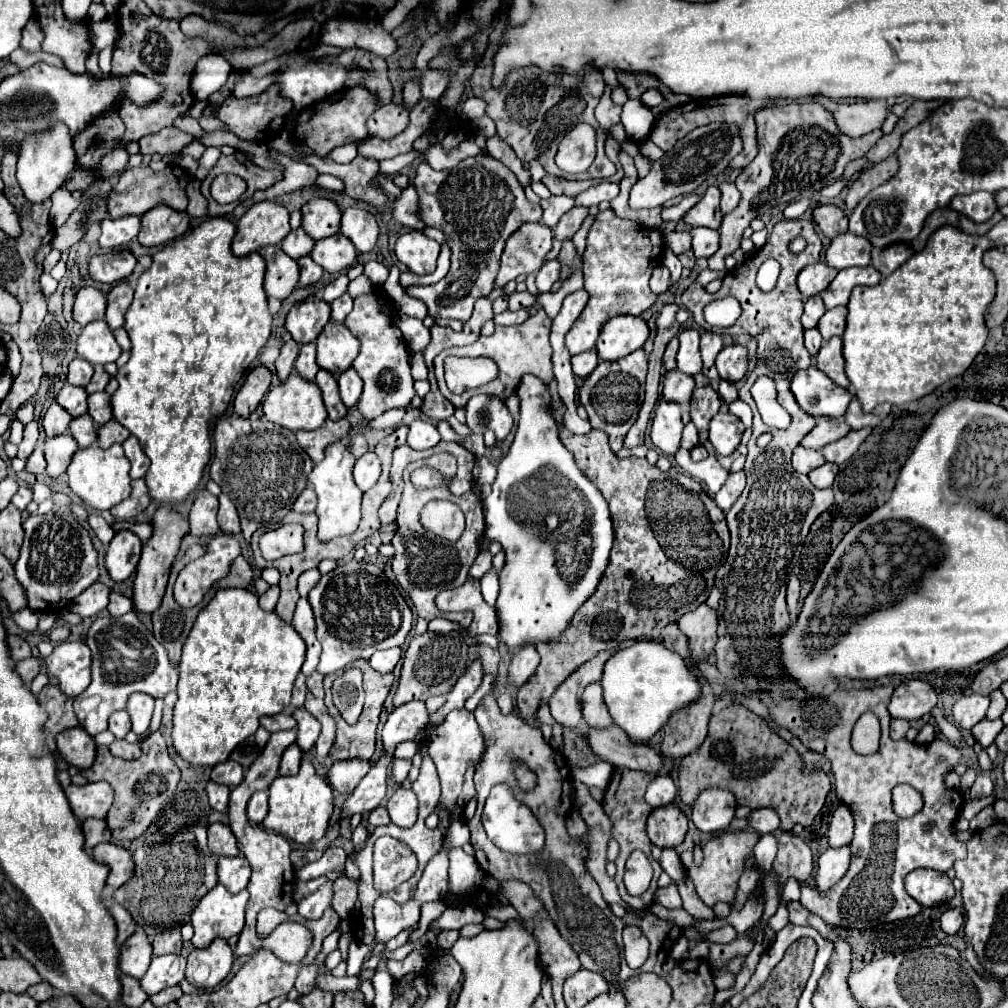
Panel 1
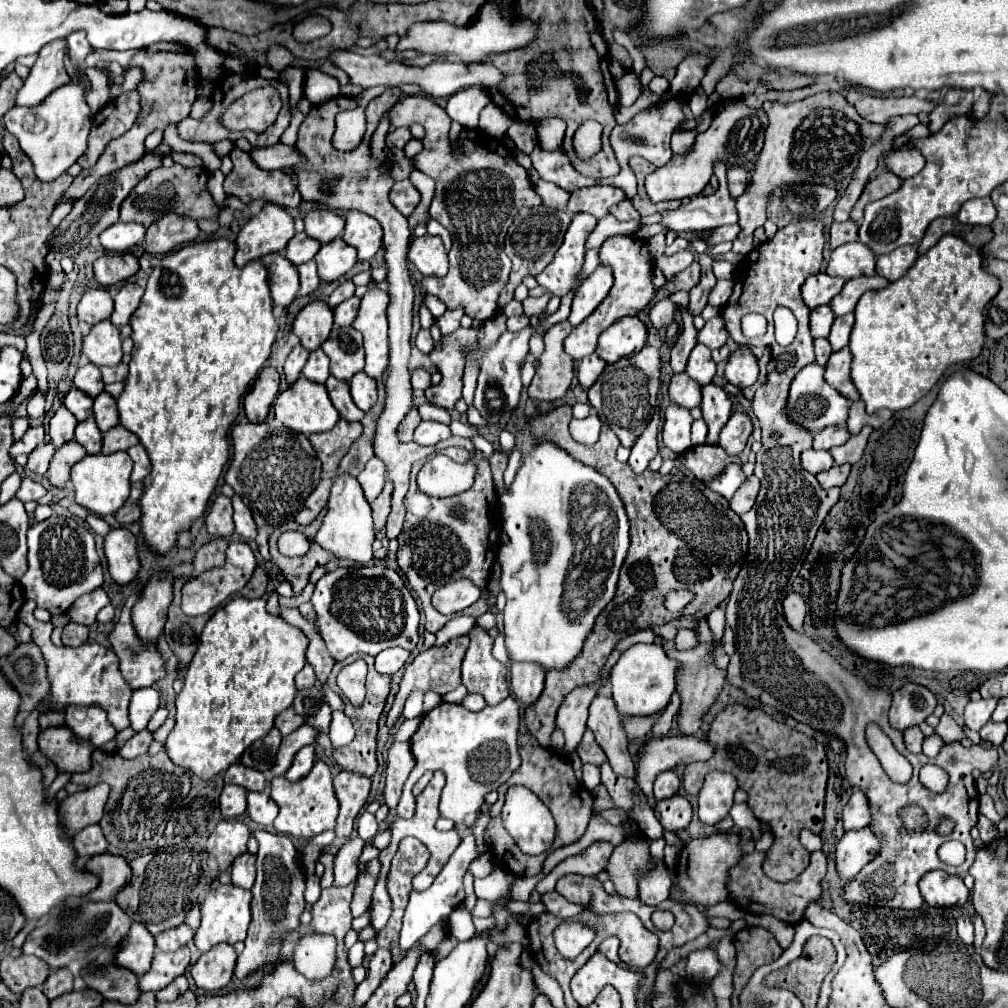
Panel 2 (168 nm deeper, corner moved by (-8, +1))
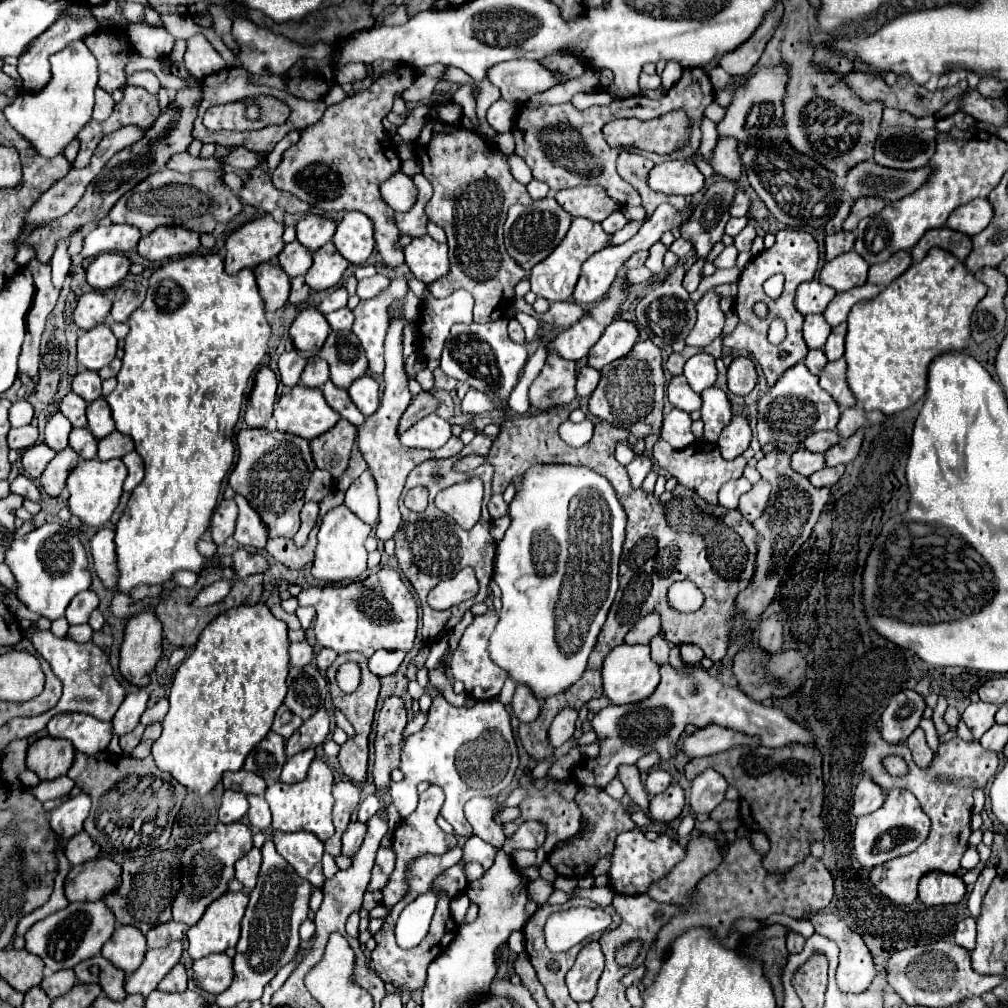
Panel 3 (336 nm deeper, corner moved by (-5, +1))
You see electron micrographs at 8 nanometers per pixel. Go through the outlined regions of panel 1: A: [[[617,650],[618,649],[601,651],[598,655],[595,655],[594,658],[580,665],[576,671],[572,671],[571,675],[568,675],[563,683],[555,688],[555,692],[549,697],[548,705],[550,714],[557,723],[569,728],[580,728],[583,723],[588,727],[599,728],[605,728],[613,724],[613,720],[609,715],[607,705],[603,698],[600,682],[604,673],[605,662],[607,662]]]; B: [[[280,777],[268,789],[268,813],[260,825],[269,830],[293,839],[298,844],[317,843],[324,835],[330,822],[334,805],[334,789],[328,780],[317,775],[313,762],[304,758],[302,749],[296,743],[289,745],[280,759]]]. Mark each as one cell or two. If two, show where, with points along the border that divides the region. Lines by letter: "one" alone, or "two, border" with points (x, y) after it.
A: two, border (599, 682), (591, 682), (582, 691), (580, 705), (583, 722)
B: two, border (303, 757), (295, 774), (280, 776)

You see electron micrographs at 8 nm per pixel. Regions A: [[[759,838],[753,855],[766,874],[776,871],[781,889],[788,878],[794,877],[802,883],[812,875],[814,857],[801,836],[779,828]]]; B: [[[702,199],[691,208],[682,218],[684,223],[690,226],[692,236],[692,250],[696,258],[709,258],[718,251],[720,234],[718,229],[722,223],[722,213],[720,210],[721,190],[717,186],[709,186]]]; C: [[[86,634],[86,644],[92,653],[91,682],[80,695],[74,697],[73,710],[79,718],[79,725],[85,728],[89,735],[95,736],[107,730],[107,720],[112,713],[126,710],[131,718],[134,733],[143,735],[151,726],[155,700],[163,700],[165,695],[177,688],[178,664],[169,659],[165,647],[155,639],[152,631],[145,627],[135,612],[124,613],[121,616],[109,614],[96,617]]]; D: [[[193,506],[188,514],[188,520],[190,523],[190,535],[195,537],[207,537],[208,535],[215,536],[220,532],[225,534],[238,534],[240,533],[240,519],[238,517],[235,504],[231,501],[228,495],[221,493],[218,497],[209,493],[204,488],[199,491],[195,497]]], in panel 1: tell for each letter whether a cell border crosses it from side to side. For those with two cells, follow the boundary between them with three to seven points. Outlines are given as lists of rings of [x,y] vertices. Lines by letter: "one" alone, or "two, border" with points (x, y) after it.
A: two, border (772, 833), (778, 844), (776, 855), (771, 865), (773, 869)
B: two, border (690, 228), (706, 227), (717, 230)
C: two, border (155, 699), (146, 692), (135, 691), (128, 698), (126, 709)
D: two, border (218, 497), (215, 517), (220, 531)

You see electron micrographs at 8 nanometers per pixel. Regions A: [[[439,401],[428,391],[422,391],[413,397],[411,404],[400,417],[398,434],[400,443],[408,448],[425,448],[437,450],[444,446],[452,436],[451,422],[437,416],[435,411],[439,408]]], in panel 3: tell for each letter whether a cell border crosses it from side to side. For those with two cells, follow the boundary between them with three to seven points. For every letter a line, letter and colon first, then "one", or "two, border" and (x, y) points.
A: two, border (434, 413), (428, 413), (399, 435)

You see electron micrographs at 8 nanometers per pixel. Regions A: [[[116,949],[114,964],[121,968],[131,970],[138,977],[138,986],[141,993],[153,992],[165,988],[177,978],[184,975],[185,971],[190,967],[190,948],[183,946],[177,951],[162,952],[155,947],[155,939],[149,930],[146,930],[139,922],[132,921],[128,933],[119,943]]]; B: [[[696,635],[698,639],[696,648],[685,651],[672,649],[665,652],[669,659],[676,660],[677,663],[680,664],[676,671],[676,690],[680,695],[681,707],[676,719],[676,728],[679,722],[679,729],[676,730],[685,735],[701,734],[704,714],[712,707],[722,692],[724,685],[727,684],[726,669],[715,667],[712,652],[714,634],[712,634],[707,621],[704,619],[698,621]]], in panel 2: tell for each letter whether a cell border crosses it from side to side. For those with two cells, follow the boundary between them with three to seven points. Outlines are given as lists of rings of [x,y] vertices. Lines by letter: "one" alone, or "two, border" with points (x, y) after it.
A: two, border (157, 950), (153, 954), (148, 968), (137, 976)
B: one

